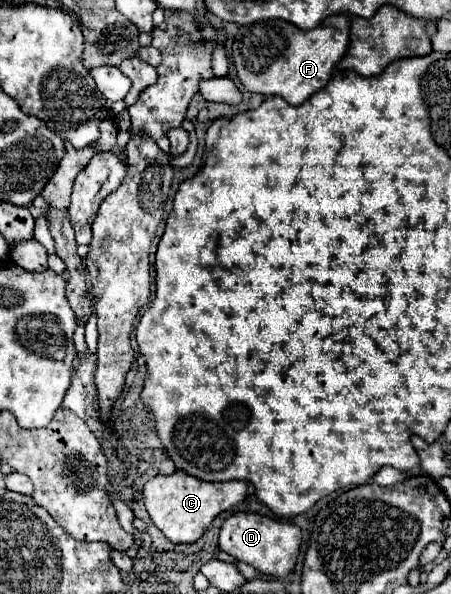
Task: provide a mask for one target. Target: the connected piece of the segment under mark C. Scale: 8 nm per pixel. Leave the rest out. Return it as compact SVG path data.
M183 470L171 476L155 476L143 488L143 502L153 524L175 544L191 544L201 538L213 518L241 504L247 494L247 482L203 482Z

